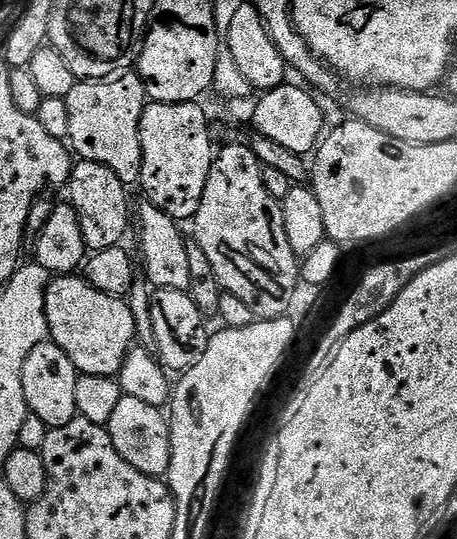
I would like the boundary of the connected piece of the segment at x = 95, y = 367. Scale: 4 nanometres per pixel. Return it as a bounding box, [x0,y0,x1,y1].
[44,274,136,377]

